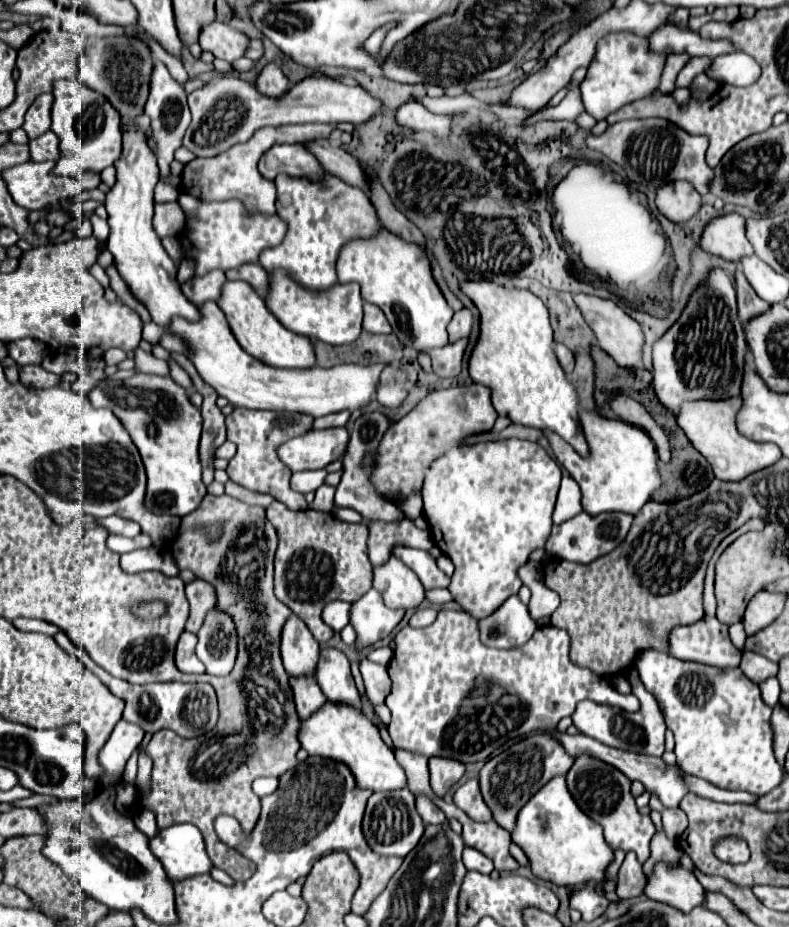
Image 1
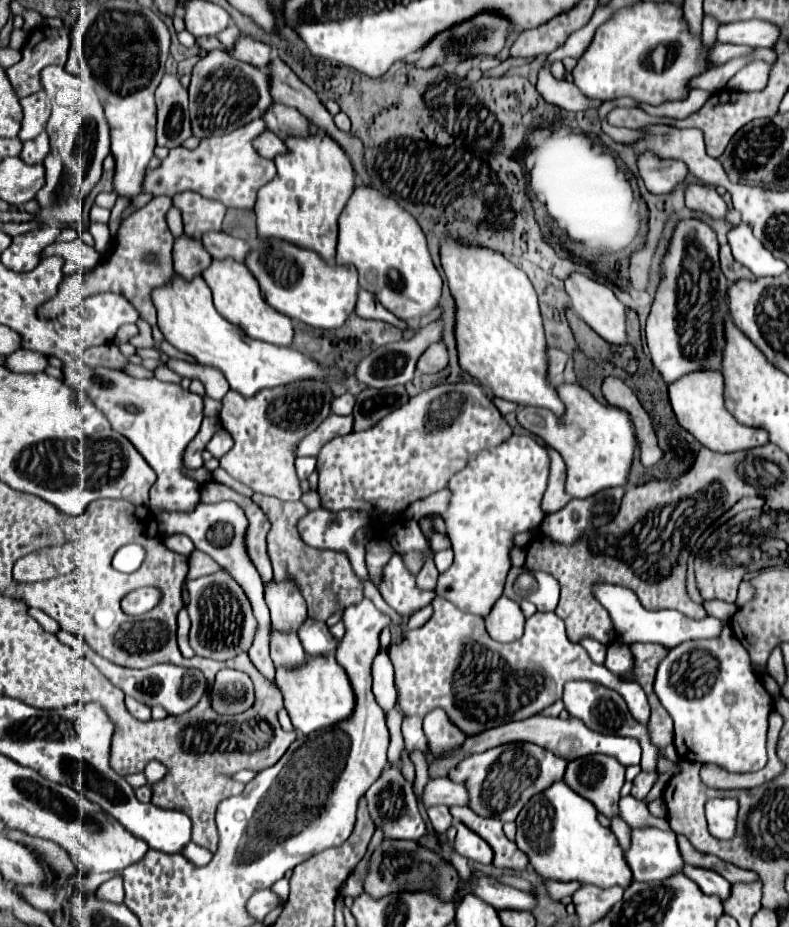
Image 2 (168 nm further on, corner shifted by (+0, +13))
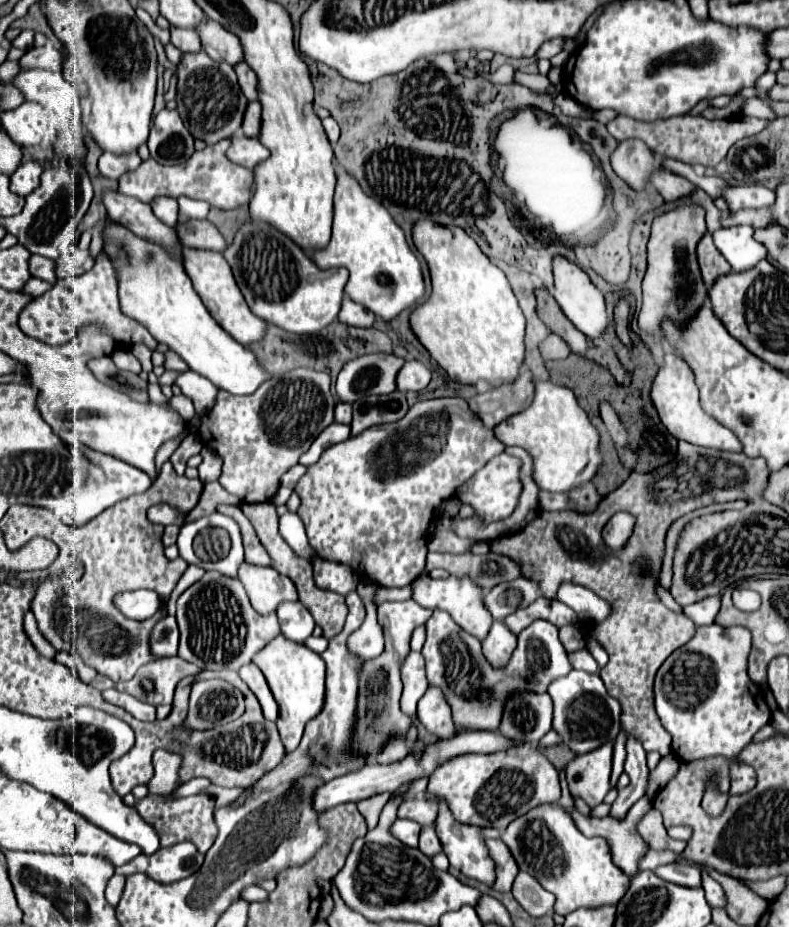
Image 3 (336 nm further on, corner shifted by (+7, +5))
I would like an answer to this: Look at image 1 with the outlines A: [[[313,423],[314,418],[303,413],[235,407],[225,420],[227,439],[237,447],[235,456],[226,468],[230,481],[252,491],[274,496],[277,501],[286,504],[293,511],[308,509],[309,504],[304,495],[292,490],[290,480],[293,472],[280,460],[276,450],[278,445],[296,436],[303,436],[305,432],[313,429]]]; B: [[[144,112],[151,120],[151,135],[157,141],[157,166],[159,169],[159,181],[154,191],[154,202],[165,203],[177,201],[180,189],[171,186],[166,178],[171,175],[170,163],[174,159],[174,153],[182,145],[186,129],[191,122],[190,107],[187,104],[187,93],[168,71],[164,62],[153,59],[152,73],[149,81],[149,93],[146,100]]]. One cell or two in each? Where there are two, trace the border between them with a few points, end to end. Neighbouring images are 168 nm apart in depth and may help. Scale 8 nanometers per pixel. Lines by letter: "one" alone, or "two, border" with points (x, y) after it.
A: one
B: one

